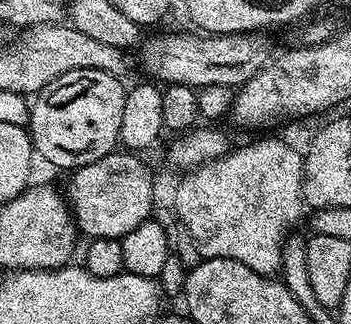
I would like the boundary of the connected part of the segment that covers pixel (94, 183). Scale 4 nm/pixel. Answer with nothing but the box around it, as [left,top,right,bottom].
[66,150,153,240]

